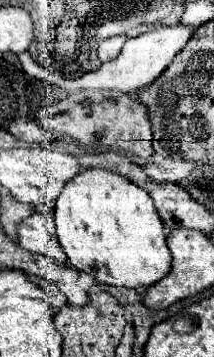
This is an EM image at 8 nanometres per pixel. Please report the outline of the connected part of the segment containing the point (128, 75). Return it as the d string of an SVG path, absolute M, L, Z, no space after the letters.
M179 22L179 24L173 24L173 26L159 26L159 28L149 30L149 32L145 32L145 34L139 34L139 36L135 36L135 38L127 38L121 54L119 54L115 60L103 64L99 70L89 72L89 74L85 74L85 76L81 76L81 78L77 78L77 80L67 80L67 78L63 78L59 72L49 72L47 68L39 66L39 64L29 56L29 52L19 54L17 58L19 58L23 70L25 70L29 76L35 76L35 78L39 78L39 80L47 80L47 82L51 82L51 84L55 84L55 86L61 86L61 88L69 90L69 92L79 92L79 90L105 90L105 88L107 88L107 90L119 90L119 92L125 92L125 94L137 94L141 88L145 88L147 84L151 84L151 82L169 66L169 62L173 60L173 56L175 56L179 50L185 48L185 44L187 44L189 38L193 36L193 32L195 32L193 26L185 26L183 22Z

